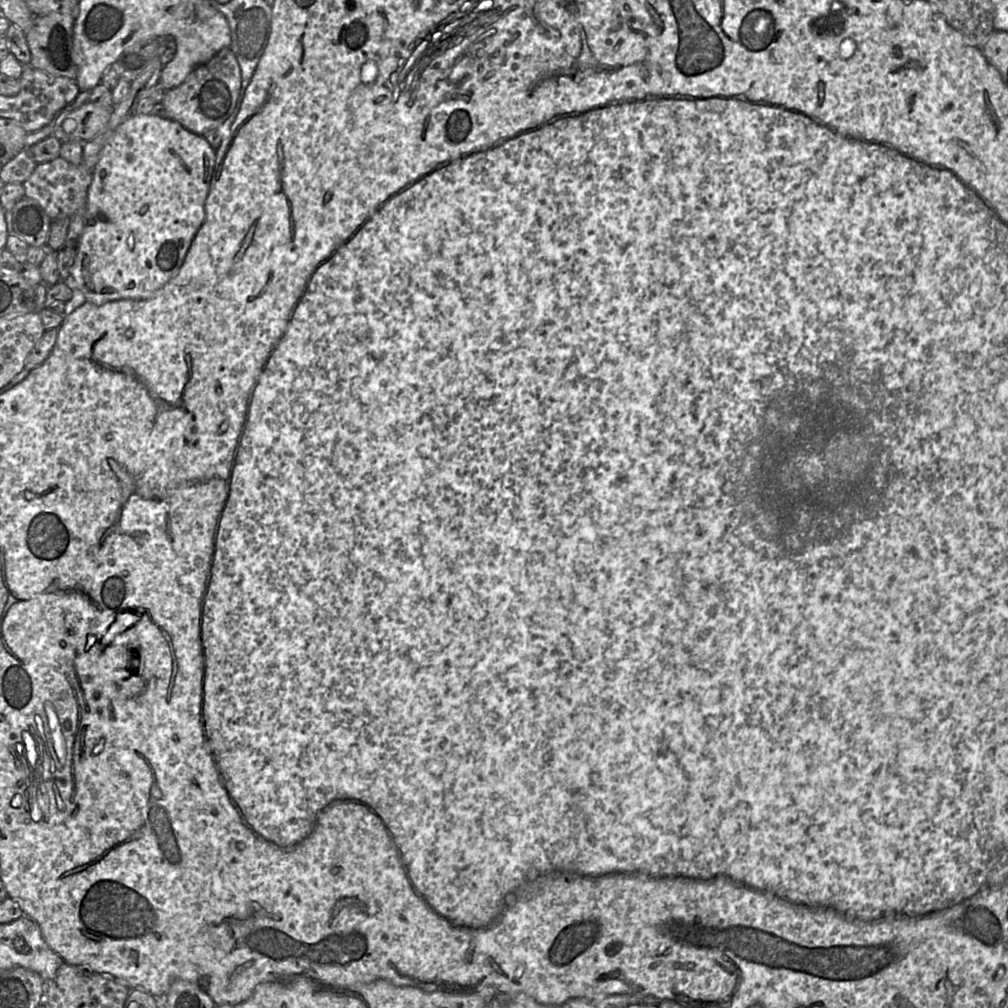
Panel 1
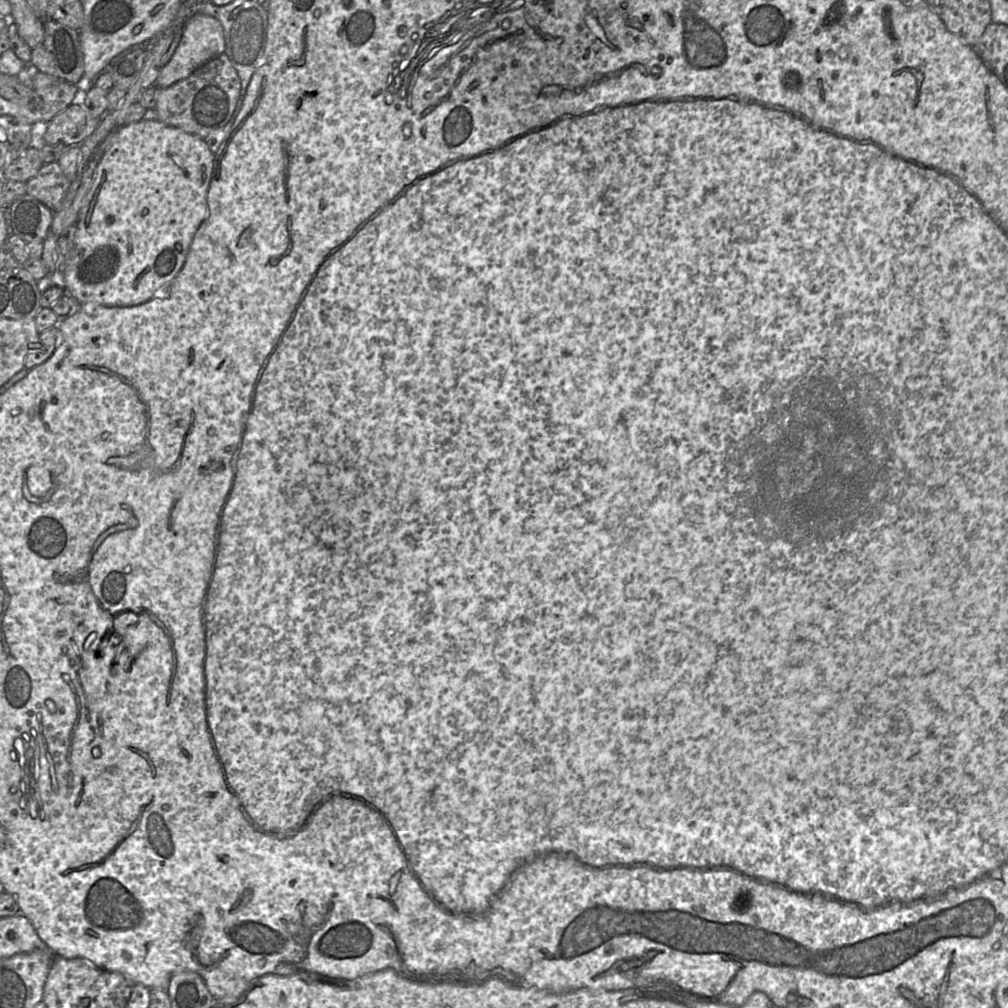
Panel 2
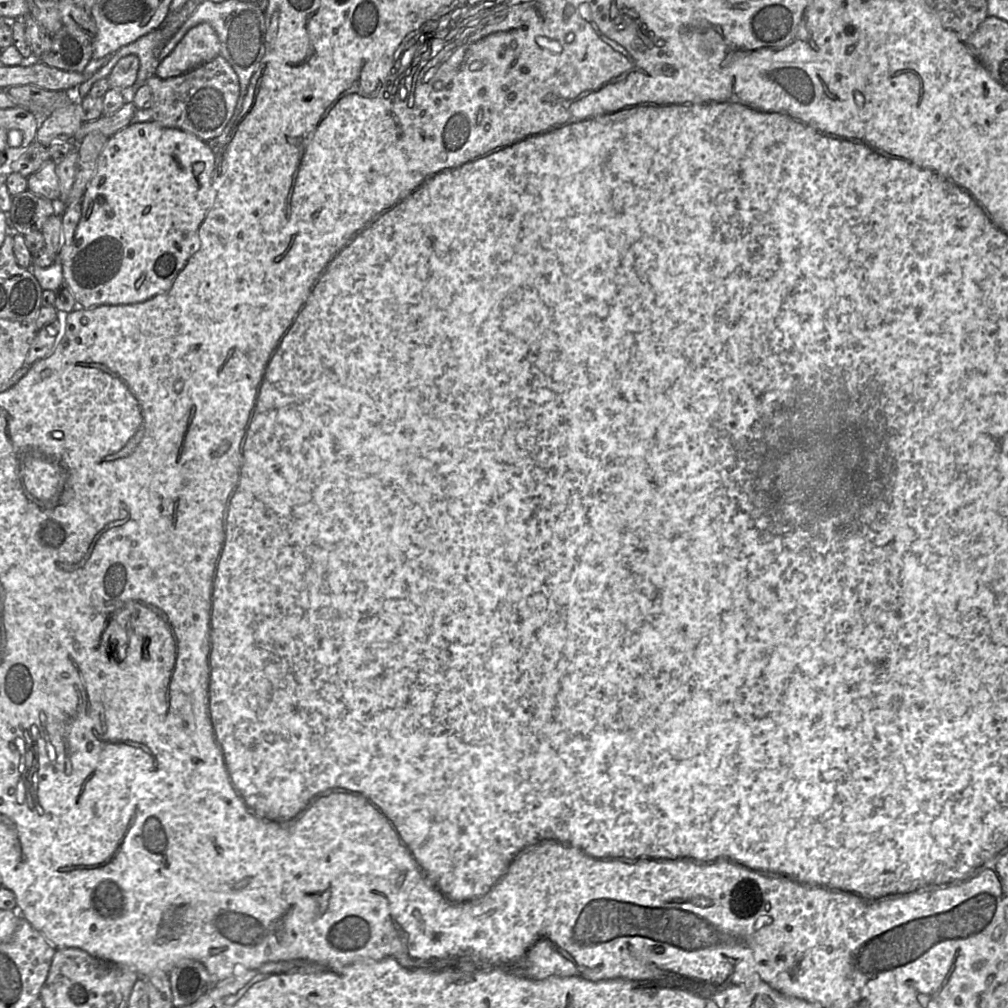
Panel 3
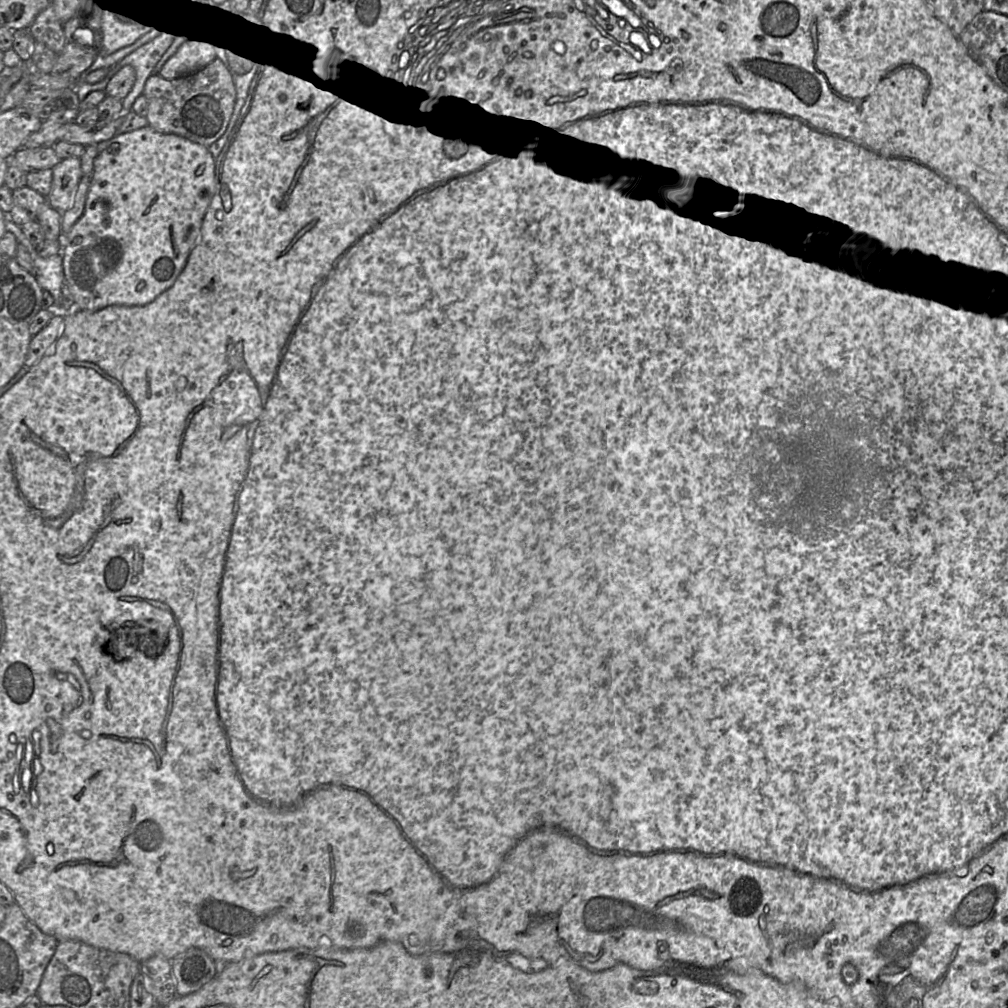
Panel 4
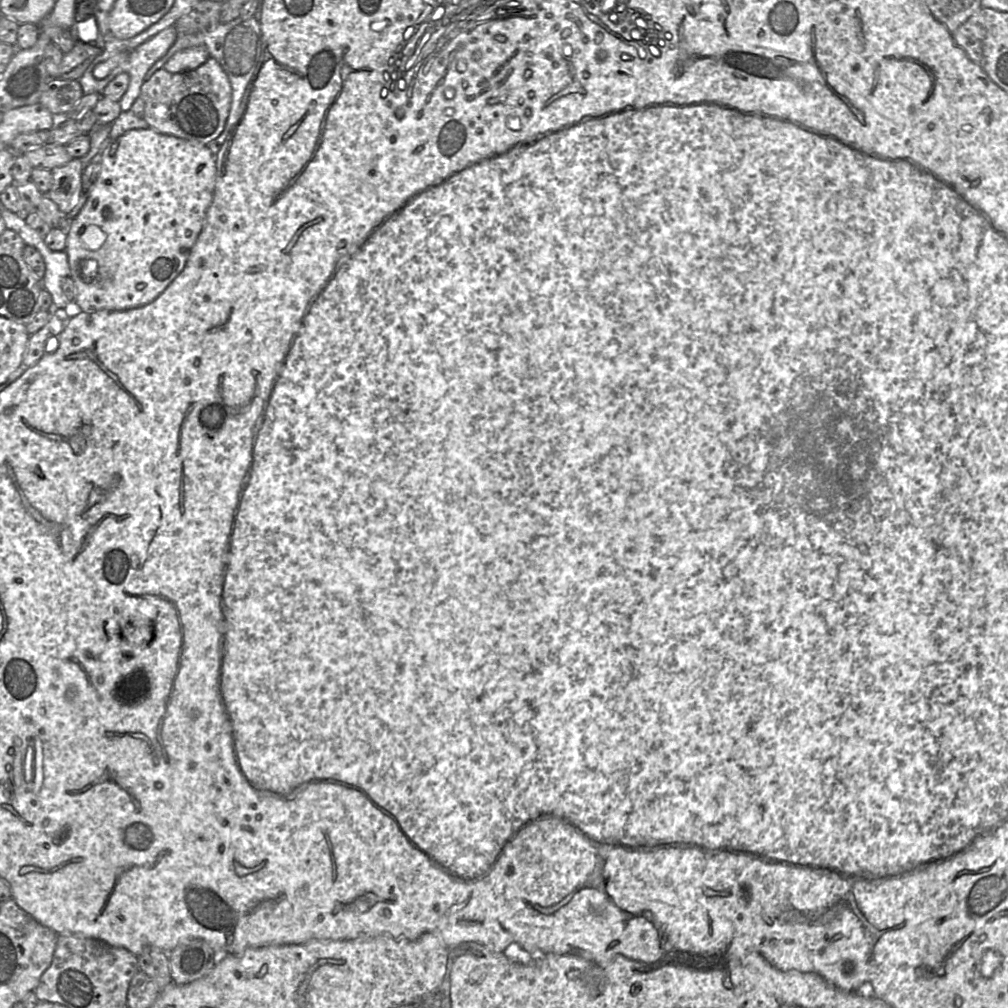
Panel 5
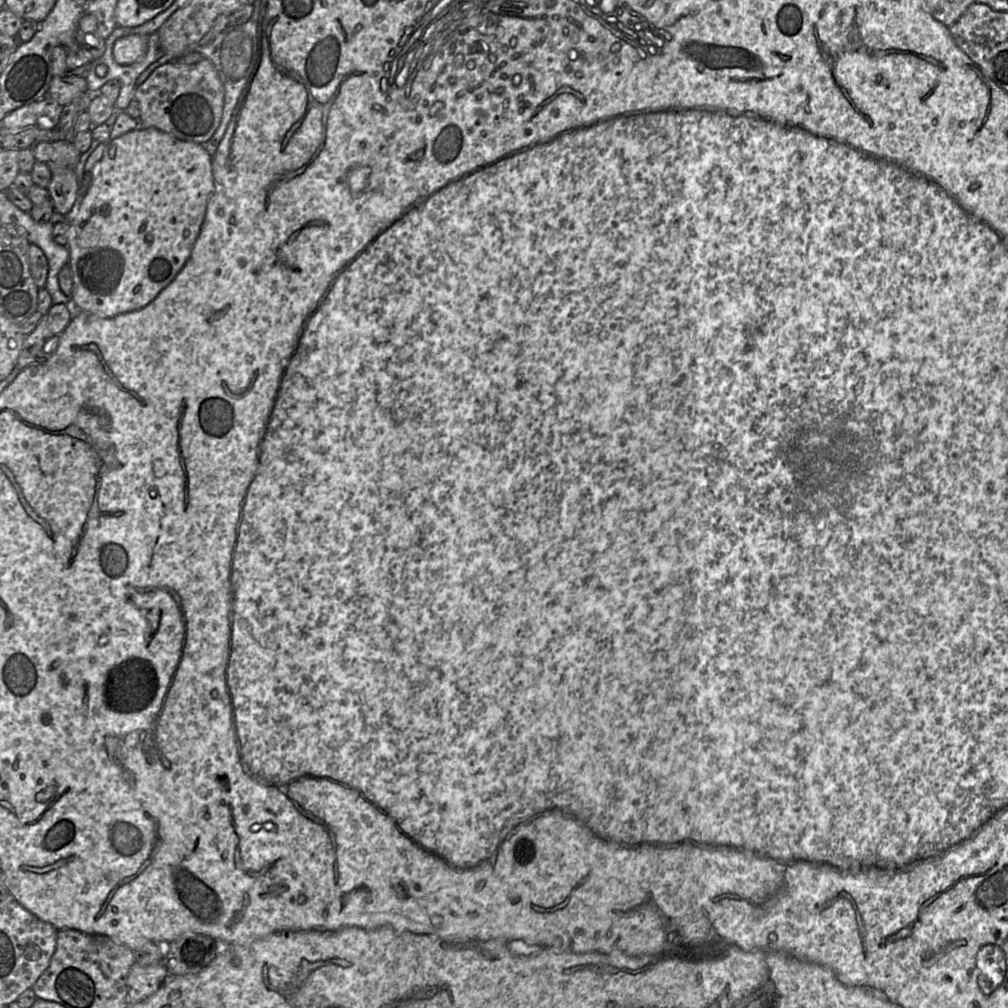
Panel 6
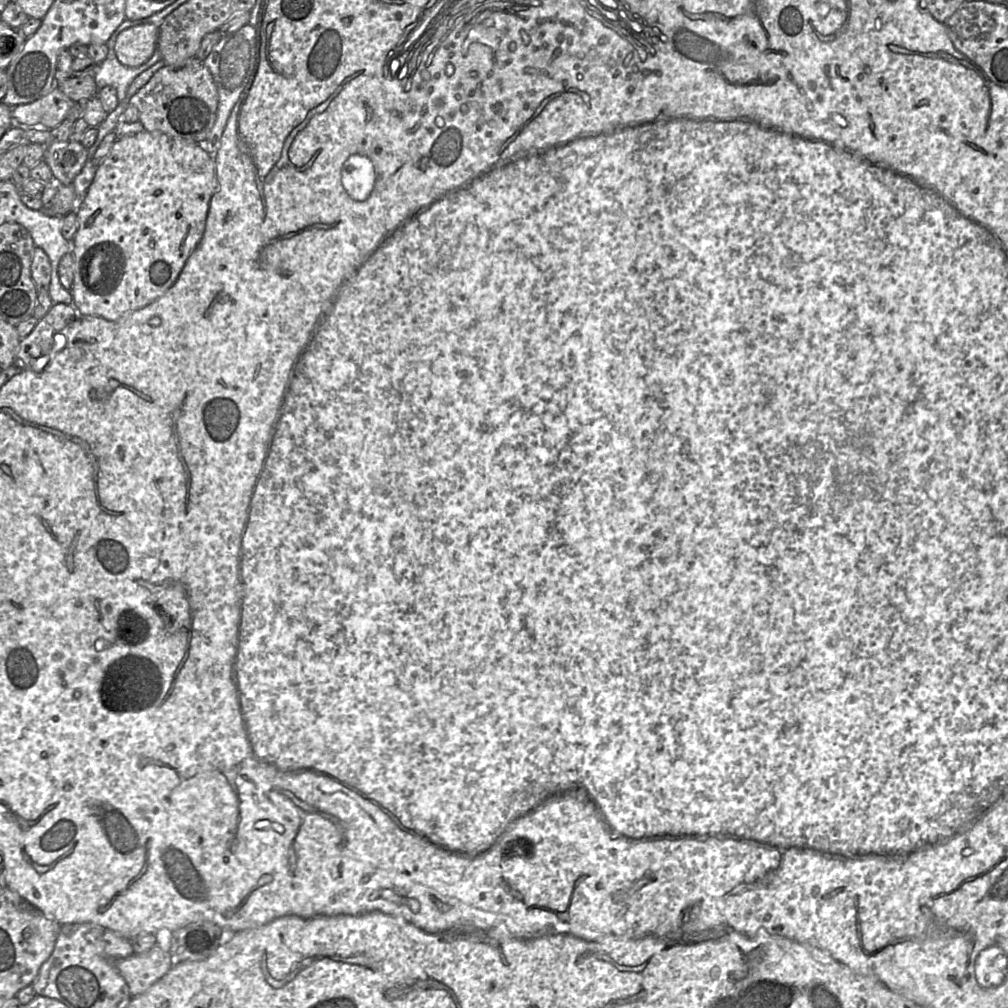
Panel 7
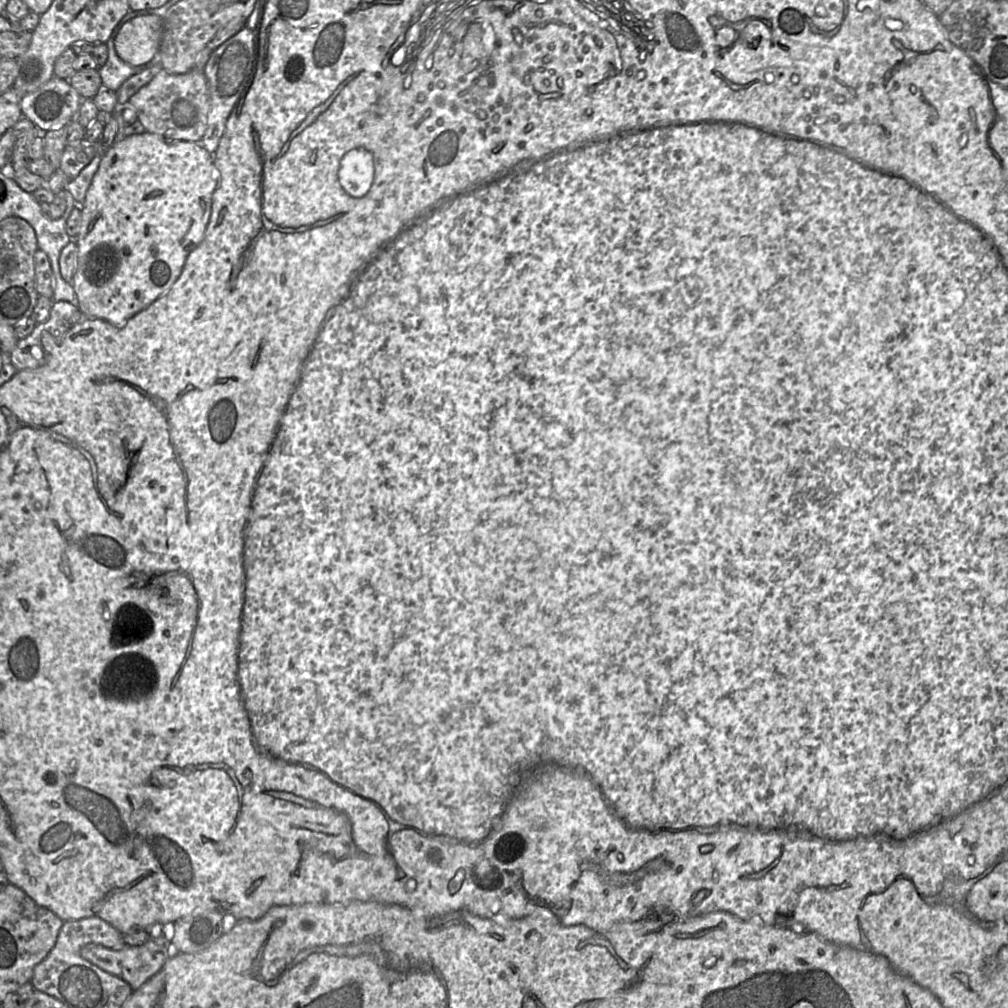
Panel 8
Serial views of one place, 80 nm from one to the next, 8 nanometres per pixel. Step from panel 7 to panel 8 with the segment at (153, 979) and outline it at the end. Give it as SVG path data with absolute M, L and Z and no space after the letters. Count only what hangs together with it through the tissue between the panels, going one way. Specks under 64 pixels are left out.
M152 929L146 930L151 937L142 945L125 946L121 950L113 950L90 943L82 947L80 954L87 961L126 981L135 991L158 973L171 956L171 942L161 933L152 934Z

